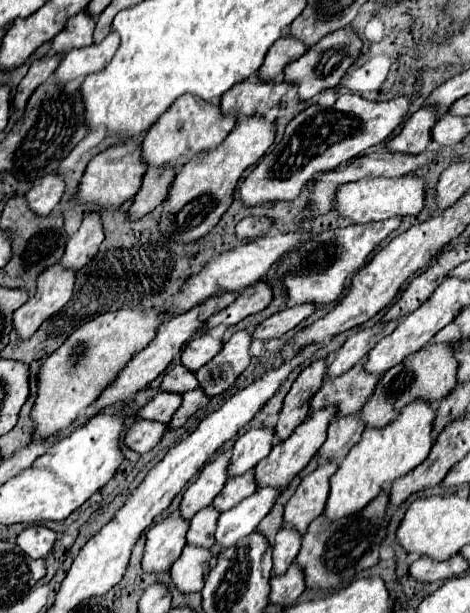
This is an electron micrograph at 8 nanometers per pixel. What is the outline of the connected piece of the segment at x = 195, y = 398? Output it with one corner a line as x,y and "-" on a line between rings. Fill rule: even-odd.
201,390
185,392
181,406
177,408
177,414
173,414
173,418
171,418
171,422
167,424
167,428
169,428
169,430
175,430
175,428
183,426
185,420
187,420
191,414
195,414
197,410
201,410
203,406
207,406
207,402
209,402
209,396
205,396

